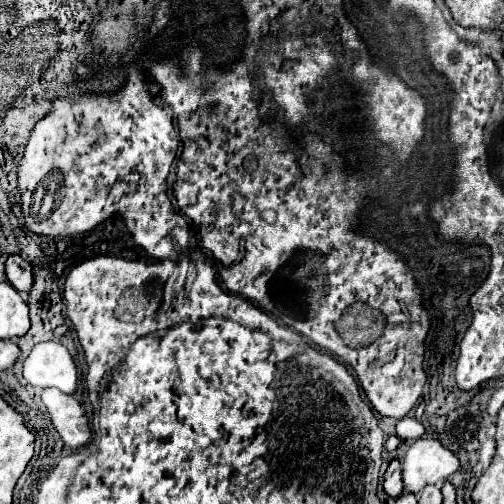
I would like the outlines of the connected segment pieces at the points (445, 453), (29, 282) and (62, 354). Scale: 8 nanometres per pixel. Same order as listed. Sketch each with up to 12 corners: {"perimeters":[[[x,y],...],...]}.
{"perimeters":[[[419,438],[401,466],[405,492],[447,480],[459,460],[439,440]],[[17,254],[5,260],[7,280],[19,290],[33,286],[31,264]],[[39,342],[23,360],[35,388],[73,394],[77,366],[63,344]]]}

